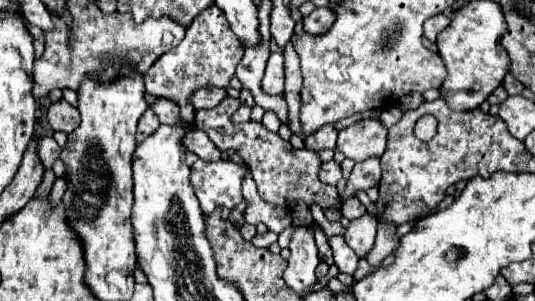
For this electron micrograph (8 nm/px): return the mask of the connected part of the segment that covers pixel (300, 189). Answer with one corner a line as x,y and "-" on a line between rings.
227,96
219,106
211,110
195,110
195,120
197,128
205,130
207,136
219,146
219,150
233,148
249,166
255,182
259,196
285,210
293,210
299,202
305,202
309,208
313,204
321,206
323,212
335,208
341,210
341,198
337,194
337,188
327,186
319,180
319,168
321,168
321,158
317,152
311,152
307,148
295,150
287,140
283,140
277,132
267,130
261,122
243,122
235,124
231,118
237,112
239,100

